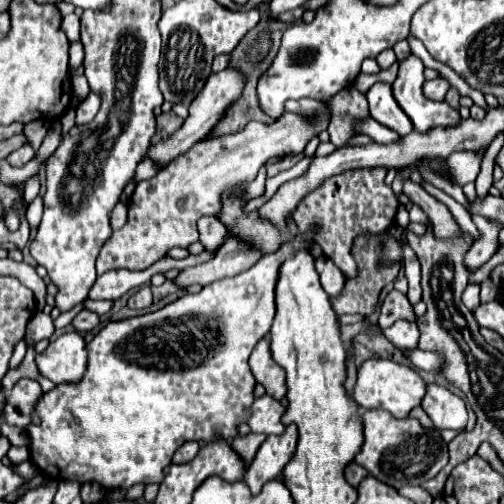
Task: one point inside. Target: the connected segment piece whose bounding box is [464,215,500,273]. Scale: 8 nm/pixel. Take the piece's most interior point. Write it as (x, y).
(483, 249)

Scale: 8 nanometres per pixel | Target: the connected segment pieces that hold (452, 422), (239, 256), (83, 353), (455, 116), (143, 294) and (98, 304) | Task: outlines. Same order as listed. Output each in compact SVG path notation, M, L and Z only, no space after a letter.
M428 385L428 393L422 399L422 409L428 413L436 429L464 429L468 411L464 401L450 393L446 387Z
M226 239L226 243L218 249L218 253L210 261L180 271L178 277L172 279L172 283L178 285L180 289L186 289L194 283L208 285L218 279L244 273L250 265L258 261L258 257L260 257L258 251L240 245L236 239Z
M70 331L60 335L48 345L48 349L36 357L38 369L44 377L60 383L78 383L86 371L88 349L80 333Z
M410 55L400 63L398 77L392 85L392 93L400 109L410 117L414 131L426 133L434 127L452 127L462 121L458 109L446 101L432 101L422 93L424 65L416 55Z
M142 285L140 291L136 291L130 299L128 299L128 307L130 309L144 309L152 305L152 291L150 285Z
M86 299L86 301L84 301L84 309L94 311L94 313L98 313L98 315L108 313L108 311L110 311L110 307L112 307L112 303L110 303L110 301L92 301L92 299Z

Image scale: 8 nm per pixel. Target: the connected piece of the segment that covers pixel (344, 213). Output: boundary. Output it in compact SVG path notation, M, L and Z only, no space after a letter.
M384 167L374 169L348 169L344 173L328 177L318 189L308 193L294 211L294 221L300 231L310 229L314 241L322 247L324 255L334 261L334 265L346 275L346 279L354 279L358 273L356 261L350 257L352 241L358 233L382 233L384 235L384 257L396 261L402 257L402 249L394 237L388 235L388 229L394 221L398 199L384 183L386 177Z

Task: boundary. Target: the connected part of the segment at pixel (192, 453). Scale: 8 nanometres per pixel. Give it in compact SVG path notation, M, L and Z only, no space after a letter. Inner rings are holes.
M188 441L188 443L184 443L176 453L174 453L174 463L188 463L188 461L192 461L194 457L196 457L196 453L200 451L200 445L196 443L196 441Z

